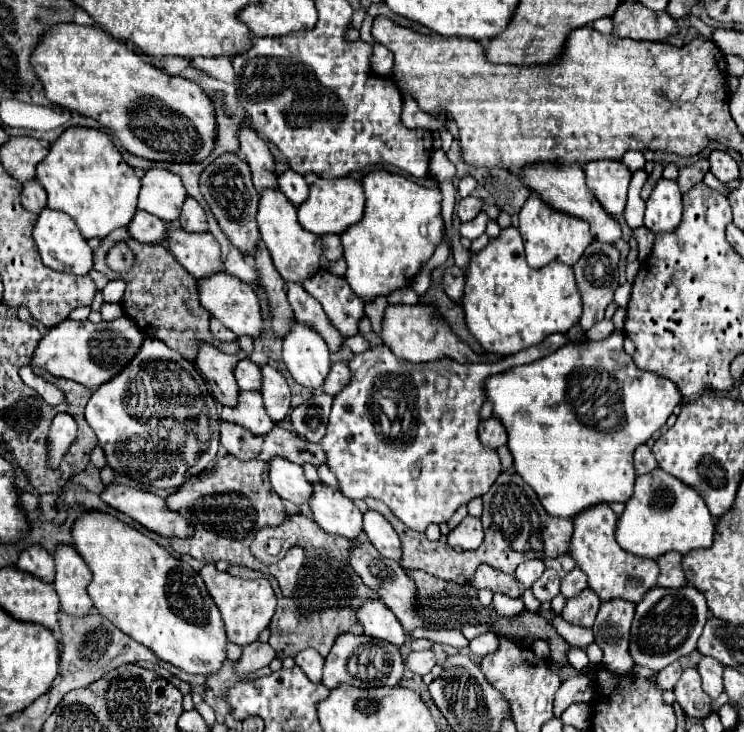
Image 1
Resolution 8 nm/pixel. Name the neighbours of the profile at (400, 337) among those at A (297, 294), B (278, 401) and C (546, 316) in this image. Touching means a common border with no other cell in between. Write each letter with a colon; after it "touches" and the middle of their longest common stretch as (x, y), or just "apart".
A: apart
B: apart
C: touches (495, 353)

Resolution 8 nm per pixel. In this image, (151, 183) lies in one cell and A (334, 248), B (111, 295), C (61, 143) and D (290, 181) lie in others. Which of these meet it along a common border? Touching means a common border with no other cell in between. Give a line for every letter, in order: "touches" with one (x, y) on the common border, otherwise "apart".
A: apart
B: apart
C: touches (138, 194)
D: apart

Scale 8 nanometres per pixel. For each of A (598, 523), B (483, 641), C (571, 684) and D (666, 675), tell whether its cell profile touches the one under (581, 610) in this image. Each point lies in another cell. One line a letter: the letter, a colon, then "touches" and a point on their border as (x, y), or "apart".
A: touches (595, 593)
B: apart
C: apart
D: apart

